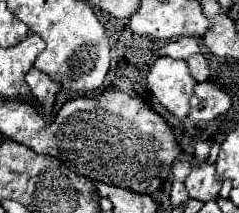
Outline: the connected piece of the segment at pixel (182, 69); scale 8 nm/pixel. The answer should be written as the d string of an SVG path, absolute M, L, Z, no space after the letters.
M161 57L153 63L147 75L147 87L151 95L175 117L183 119L189 113L189 99L193 95L195 79L189 75L185 61Z

